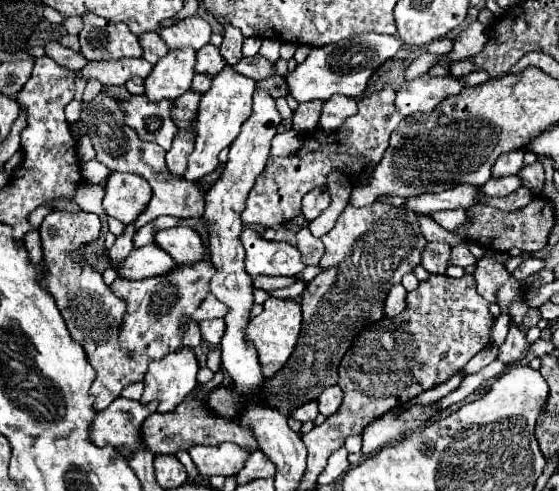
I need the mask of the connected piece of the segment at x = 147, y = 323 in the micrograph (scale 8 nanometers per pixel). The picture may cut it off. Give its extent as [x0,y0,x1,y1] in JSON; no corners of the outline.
[109,219,215,361]

